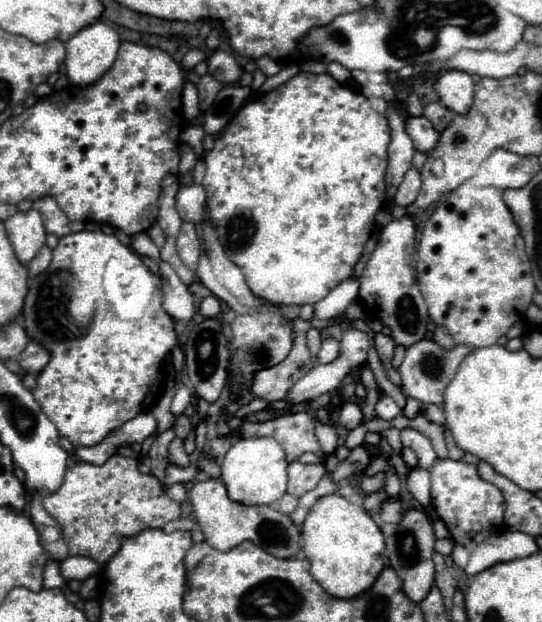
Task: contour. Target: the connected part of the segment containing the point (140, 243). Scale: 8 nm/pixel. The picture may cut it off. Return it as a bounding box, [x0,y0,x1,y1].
[132,233,160,259]

